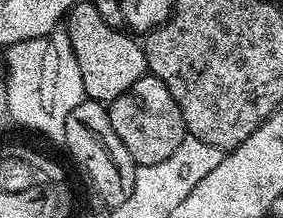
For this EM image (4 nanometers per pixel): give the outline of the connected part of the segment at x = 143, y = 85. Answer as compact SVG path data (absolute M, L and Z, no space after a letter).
M147 74L132 85L120 97L116 97L109 104L112 129L116 129L116 137L124 141L124 149L134 158L138 167L156 165L172 153L176 153L176 145L187 138L188 132L184 125L184 117L180 113L180 105L176 105L176 97L168 93L168 85L160 81L155 75Z

